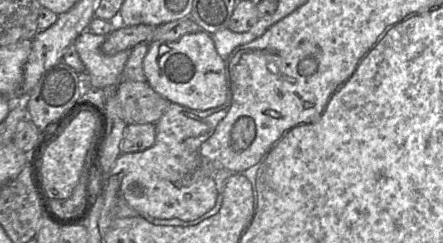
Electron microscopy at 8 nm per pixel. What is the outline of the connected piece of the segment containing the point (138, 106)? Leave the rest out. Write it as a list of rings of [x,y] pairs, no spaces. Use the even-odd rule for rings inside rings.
[[[120,81],[116,94],[127,125],[156,124],[170,104],[147,81]]]

